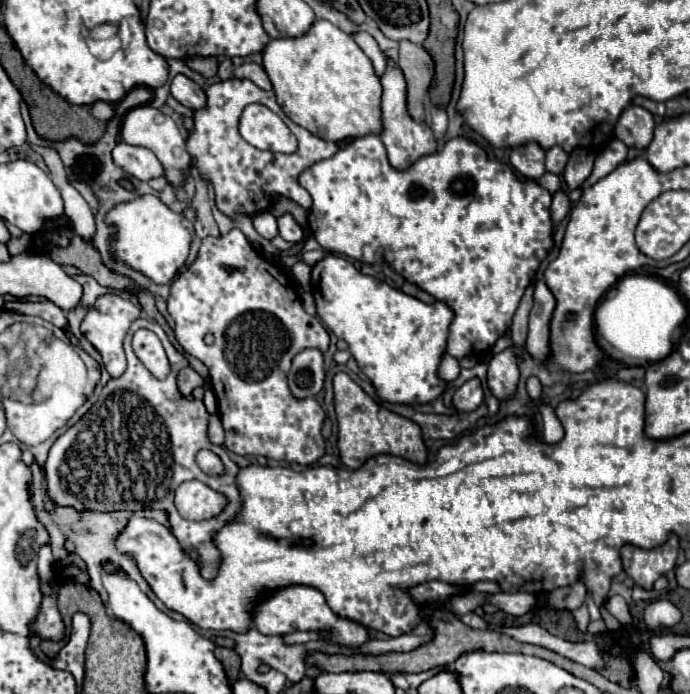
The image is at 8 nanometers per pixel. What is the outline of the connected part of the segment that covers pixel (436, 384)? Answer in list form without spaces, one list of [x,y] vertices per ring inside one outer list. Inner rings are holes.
[[[326,255],[314,267],[318,283],[312,283],[316,313],[338,339],[348,343],[360,371],[372,381],[378,397],[396,405],[424,405],[436,401],[446,381],[438,377],[438,365],[446,353],[448,327],[454,313],[446,303],[422,303],[374,277],[362,275],[348,259]]]

